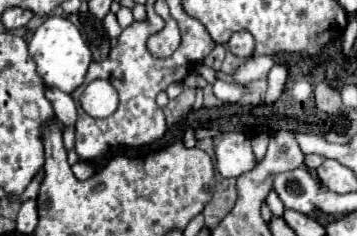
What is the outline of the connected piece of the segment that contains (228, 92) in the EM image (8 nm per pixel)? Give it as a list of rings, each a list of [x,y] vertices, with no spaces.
[[[217,80],[217,82],[213,84],[213,92],[215,92],[215,96],[217,96],[219,100],[229,102],[229,104],[239,102],[239,98],[241,98],[241,86],[231,84],[231,82],[223,82],[223,80]]]

